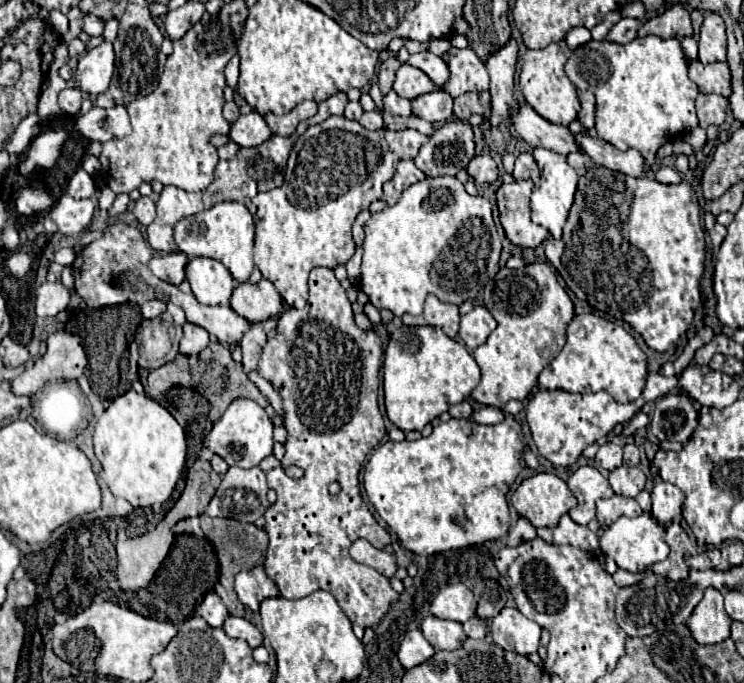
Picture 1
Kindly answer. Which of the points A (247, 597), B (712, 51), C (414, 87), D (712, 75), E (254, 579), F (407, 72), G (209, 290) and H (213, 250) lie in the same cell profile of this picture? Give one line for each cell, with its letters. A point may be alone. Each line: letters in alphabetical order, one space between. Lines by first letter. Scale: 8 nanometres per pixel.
A E
B
C F
D
G
H

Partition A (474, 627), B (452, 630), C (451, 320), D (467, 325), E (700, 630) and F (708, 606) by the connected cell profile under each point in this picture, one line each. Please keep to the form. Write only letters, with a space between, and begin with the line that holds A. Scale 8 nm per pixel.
A
B
C
D
E F

